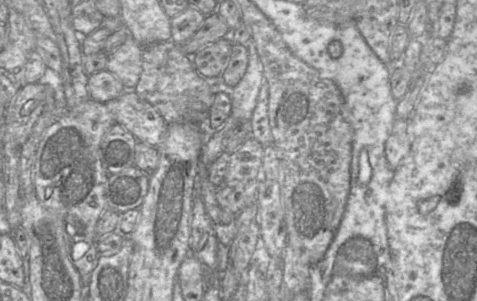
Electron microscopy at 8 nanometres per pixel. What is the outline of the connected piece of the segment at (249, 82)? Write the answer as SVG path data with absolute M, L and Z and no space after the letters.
M249 41L248 67L240 82L233 88L231 118L250 121L257 104L260 88L265 81L263 65L259 62L256 46Z

